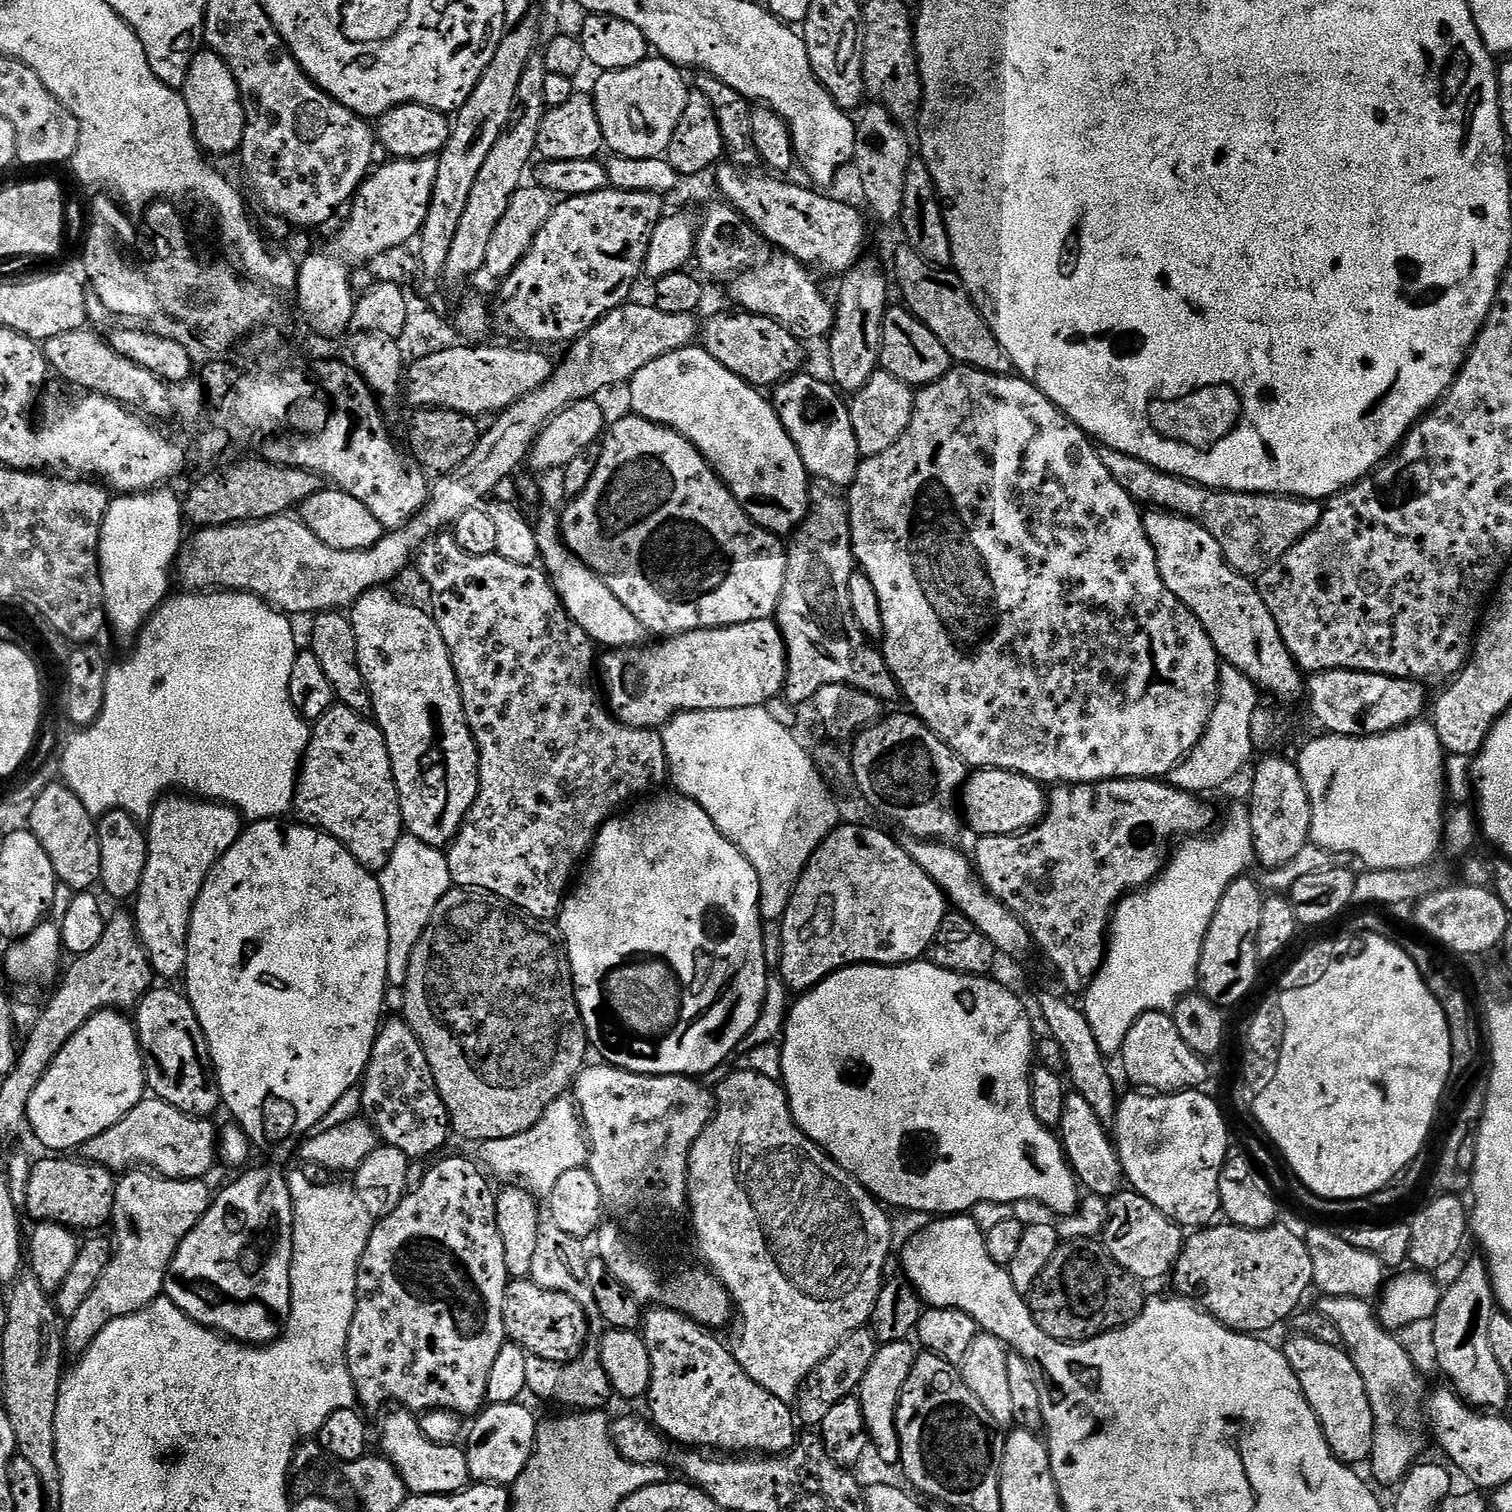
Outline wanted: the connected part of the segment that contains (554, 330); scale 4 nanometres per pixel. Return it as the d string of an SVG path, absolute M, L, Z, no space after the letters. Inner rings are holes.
M611 186L603 188L600 192L591 192L590 194L582 194L581 196L570 196L561 199L559 203L553 207L550 218L546 218L546 222L542 226L542 230L538 230L538 234L534 238L534 242L530 246L528 253L518 262L518 266L509 276L503 277L500 288L500 316L521 336L524 340L533 340L533 345L548 346L544 344L564 344L567 345L573 340L577 340L579 336L589 332L606 314L610 314L614 309L619 308L621 304L629 299L628 291L632 288L632 283L636 279L641 279L644 259L646 258L646 250L650 246L650 238L652 231L658 221L665 215L664 209L665 197L658 192L623 192Z

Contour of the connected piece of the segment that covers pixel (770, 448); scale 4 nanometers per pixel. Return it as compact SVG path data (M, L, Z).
M702 346L674 350L650 362L650 366L642 366L642 370L632 376L629 388L633 399L632 412L685 436L702 453L706 463L728 487L732 497L740 504L740 509L752 519L753 524L773 534L788 534L799 528L810 507L810 477L771 399L763 391L726 370L726 366L722 366L722 362L718 362Z

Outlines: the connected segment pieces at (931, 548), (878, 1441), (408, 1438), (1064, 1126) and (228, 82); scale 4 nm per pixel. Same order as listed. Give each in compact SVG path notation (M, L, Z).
M953 366L946 375L938 378L933 384L923 385L915 393L915 398L914 414L910 418L910 426L906 426L906 430L902 434L902 438L898 438L898 442L894 442L894 446L890 446L890 450L882 450L882 454L863 457L858 466L858 474L846 492L848 495L848 500L846 499L848 521L852 527L852 555L859 571L865 572L870 578L870 582L874 586L874 594L878 594L884 623L882 655L885 664L892 671L892 677L896 679L899 691L908 699L909 706L907 705L907 707L920 717L921 722L939 740L946 742L946 746L954 749L972 770L997 768L1007 772L1017 772L1030 777L1031 780L1039 780L1045 786L1096 784L1100 780L1167 777L1168 772L1174 770L1174 766L1178 766L1181 760L1188 755L1189 750L1200 741L1204 729L1208 726L1208 720L1212 716L1220 691L1222 661L1220 655L1216 653L1214 642L1206 634L1202 622L1198 622L1196 615L1174 594L1170 594L1166 582L1162 582L1154 546L1144 529L1144 518L1137 501L1132 499L1126 489L1118 486L1118 482L1114 482L1114 474L1110 474L1110 470L1106 470L1106 466L1102 464L1097 445L1089 436L1060 407L1054 402L1050 402L1050 398L1046 398L1046 394L1042 394L1042 390L1038 390L1019 375L983 372L977 368Z
M911 1343L885 1344L877 1347L874 1362L870 1362L870 1370L866 1370L866 1378L862 1378L858 1389L858 1399L862 1406L862 1416L866 1418L868 1439L874 1452L880 1455L884 1464L900 1463L900 1439L896 1429L896 1411L902 1394L902 1386L906 1386L906 1378L910 1378L910 1370L914 1366L918 1352L911 1348Z
M392 1410L380 1424L379 1451L396 1467L405 1489L414 1496L449 1496L469 1487L466 1451L455 1443L435 1444L420 1430L420 1421L407 1410Z
M1075 1094L1065 1095L1062 1106L1062 1122L1058 1129L1058 1139L1064 1145L1064 1154L1077 1181L1091 1195L1111 1198L1125 1187L1124 1171L1120 1165L1120 1153L1117 1152L1113 1137L1102 1121L1090 1110L1090 1102Z
M211 50L197 51L188 67L182 95L186 110L190 110L192 133L196 135L196 143L201 149L209 157L239 153L244 137L244 107L240 101L238 82L234 82L230 66L222 62L219 54Z

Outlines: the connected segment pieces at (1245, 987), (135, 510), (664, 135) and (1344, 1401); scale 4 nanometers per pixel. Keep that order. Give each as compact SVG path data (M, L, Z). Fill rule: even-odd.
M1245 874L1230 882L1226 894L1222 894L1222 902L1218 902L1218 910L1210 922L1208 933L1202 946L1198 988L1203 995L1209 996L1213 1002L1221 1006L1238 1003L1256 984L1256 964L1258 965L1256 943L1258 942L1258 932L1266 896L1259 883L1253 877L1251 880L1250 877L1251 875Z
M153 490L135 494L120 494L109 503L106 518L100 531L100 581L104 595L103 615L108 615L108 624L120 636L135 637L148 623L156 609L169 599L168 574L173 573L174 565L185 543L184 526L186 519L182 513L181 497L168 490Z
M649 58L626 70L597 75L596 89L591 89L590 95L596 104L605 145L609 149L612 147L615 155L654 160L667 153L690 91L689 81L687 84L683 75L685 73L677 65L663 58Z
M1292 1334L1282 1351L1298 1378L1306 1402L1310 1402L1322 1426L1332 1453L1349 1466L1360 1466L1363 1460L1365 1463L1372 1454L1376 1423L1362 1374L1358 1374L1352 1357L1344 1348L1326 1346L1326 1342L1299 1334Z

